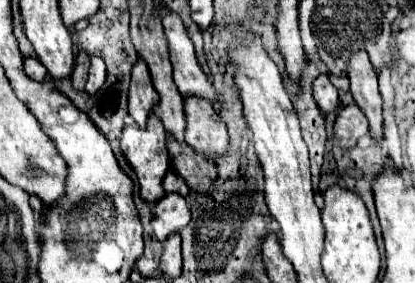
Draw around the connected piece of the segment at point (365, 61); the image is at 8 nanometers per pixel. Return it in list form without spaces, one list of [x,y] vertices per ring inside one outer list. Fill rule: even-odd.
[[[363,49],[351,53],[347,67],[349,67],[347,77],[351,81],[351,95],[367,115],[371,135],[379,141],[383,135],[383,117],[381,117],[381,95],[377,89],[377,73]]]

